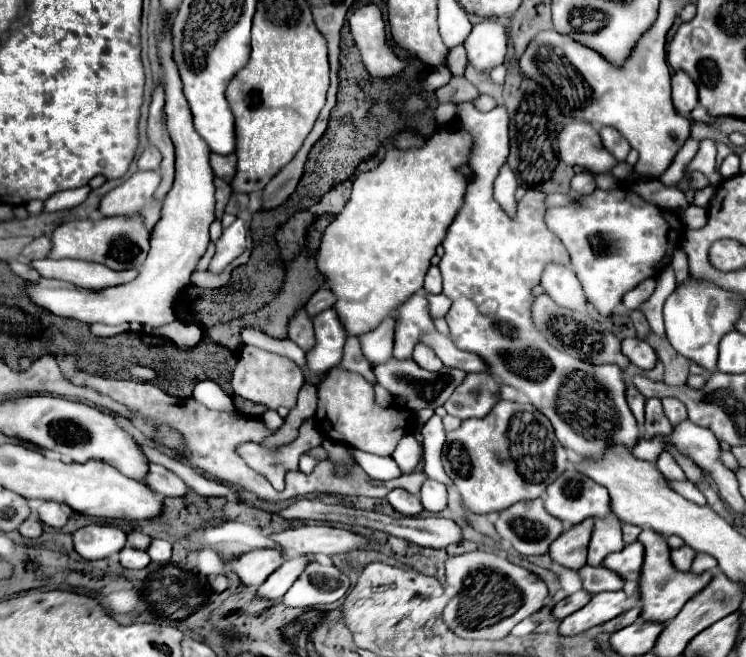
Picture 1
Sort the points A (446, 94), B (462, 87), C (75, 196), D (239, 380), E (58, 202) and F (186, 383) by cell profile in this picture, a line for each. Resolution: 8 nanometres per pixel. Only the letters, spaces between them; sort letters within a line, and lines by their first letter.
A B
C E
D
F

